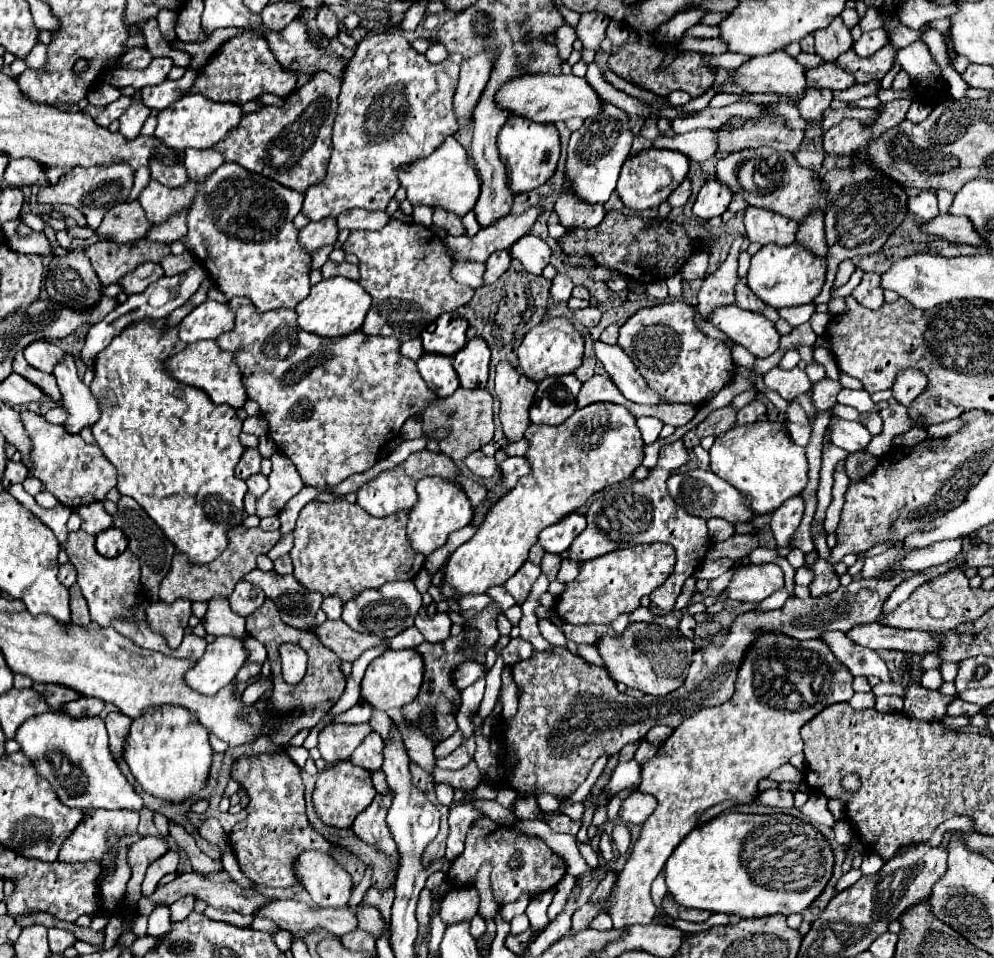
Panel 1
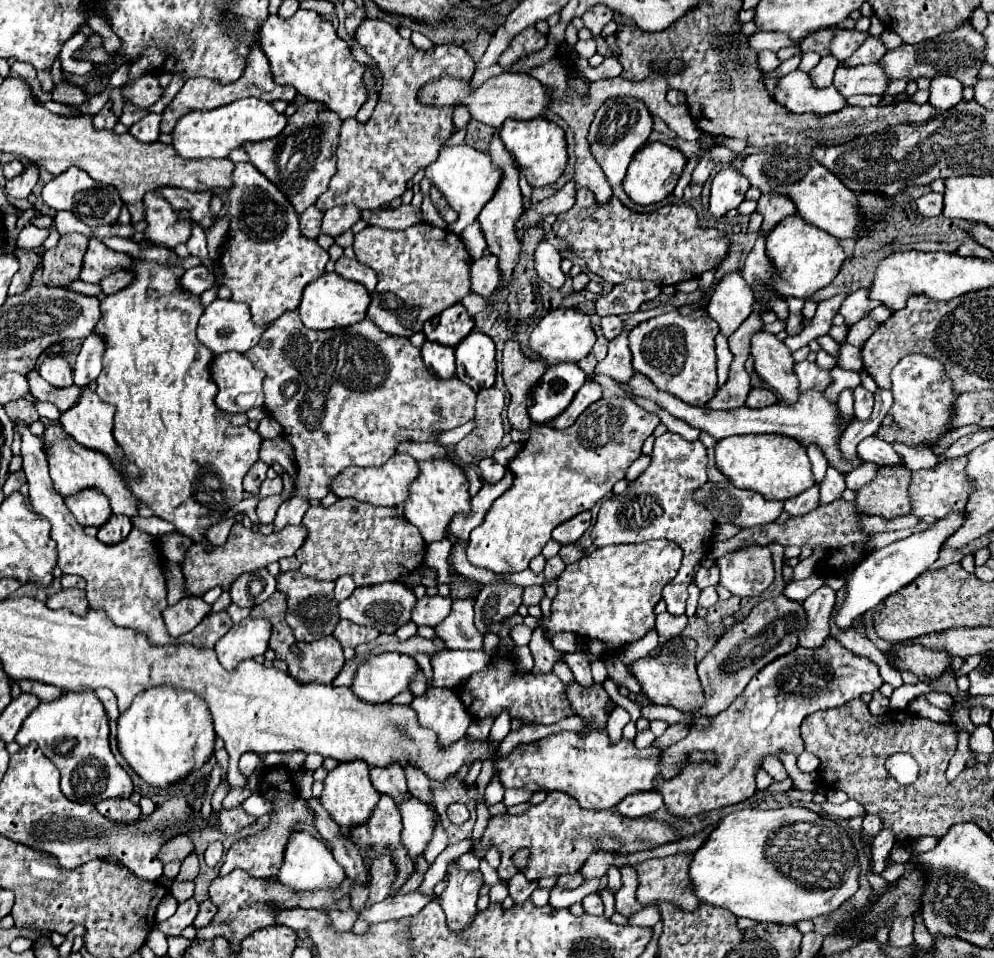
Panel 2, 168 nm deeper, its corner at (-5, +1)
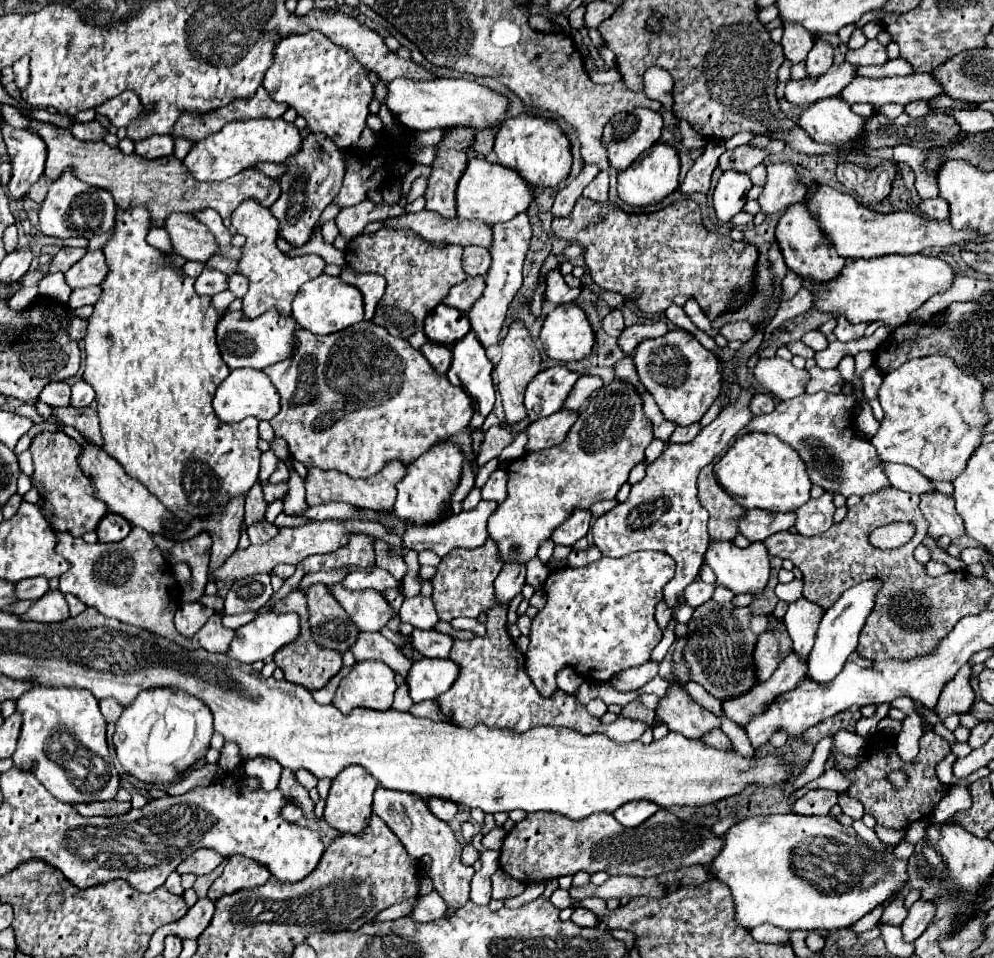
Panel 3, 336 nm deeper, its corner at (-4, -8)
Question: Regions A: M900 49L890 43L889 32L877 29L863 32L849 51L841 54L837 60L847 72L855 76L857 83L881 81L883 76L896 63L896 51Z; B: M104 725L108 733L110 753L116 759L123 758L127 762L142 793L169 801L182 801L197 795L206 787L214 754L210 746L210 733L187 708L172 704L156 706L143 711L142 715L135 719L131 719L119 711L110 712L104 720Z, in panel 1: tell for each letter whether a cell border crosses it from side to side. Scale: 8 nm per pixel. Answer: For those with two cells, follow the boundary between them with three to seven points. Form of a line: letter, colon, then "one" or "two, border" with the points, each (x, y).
A: two, border (889, 43), (886, 43), (866, 57), (858, 55), (852, 46)
B: two, border (132, 719), (124, 737), (122, 757)

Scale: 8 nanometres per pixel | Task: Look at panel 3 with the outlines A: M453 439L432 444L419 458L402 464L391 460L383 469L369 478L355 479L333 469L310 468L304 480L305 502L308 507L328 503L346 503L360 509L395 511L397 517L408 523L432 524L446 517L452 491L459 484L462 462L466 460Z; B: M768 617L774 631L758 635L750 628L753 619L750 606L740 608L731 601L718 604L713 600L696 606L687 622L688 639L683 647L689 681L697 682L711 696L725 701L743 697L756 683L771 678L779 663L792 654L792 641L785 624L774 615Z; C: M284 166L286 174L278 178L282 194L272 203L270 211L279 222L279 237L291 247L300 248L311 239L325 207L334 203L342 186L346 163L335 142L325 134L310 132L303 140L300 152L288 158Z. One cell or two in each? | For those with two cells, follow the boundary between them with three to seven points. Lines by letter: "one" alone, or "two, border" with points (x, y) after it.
A: two, border (406, 465), (403, 475), (394, 484), (394, 510)
B: two, border (758, 635), (753, 650), (753, 660), (758, 682)
C: one

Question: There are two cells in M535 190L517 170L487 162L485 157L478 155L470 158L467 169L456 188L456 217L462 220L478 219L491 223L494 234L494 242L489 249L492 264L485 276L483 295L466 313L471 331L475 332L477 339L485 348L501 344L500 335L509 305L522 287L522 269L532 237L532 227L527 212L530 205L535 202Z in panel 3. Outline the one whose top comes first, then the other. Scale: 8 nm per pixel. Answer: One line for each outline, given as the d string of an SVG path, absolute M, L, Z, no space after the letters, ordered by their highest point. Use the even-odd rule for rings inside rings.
M475 155L470 158L456 188L456 217L462 220L478 219L491 225L507 222L529 211L530 205L535 202L535 190L517 170L487 162L485 157Z
M527 212L518 214L507 222L492 225L492 229L494 242L489 249L492 264L485 276L483 295L474 302L466 313L471 331L475 332L477 339L485 348L501 344L500 335L509 305L522 287L522 269L532 237L532 227Z

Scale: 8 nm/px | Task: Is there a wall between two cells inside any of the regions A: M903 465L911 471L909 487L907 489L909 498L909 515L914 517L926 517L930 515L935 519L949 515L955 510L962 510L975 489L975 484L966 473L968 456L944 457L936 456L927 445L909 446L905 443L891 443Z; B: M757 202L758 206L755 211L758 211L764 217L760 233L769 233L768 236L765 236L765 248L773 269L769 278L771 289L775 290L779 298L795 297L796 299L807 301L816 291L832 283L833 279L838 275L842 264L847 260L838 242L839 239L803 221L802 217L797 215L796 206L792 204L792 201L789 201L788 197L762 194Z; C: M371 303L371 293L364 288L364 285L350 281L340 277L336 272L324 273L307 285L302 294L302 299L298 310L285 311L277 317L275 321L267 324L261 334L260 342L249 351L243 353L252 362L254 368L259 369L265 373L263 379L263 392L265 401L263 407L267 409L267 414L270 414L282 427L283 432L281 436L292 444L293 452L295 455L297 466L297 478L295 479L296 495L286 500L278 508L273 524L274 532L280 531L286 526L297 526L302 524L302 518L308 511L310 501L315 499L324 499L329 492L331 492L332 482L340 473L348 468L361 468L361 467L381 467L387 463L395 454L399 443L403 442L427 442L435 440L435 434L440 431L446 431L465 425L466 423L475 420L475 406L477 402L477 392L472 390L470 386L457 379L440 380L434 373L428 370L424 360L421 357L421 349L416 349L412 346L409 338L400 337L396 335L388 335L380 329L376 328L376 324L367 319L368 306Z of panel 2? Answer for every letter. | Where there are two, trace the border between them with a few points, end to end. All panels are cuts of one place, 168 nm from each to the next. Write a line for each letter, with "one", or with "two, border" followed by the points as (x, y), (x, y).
A: two, border (939, 457), (933, 465), (911, 472)
B: two, border (796, 214), (786, 216), (768, 232)
C: two, border (298, 310), (299, 319), (306, 326), (314, 329), (340, 328), (366, 318)

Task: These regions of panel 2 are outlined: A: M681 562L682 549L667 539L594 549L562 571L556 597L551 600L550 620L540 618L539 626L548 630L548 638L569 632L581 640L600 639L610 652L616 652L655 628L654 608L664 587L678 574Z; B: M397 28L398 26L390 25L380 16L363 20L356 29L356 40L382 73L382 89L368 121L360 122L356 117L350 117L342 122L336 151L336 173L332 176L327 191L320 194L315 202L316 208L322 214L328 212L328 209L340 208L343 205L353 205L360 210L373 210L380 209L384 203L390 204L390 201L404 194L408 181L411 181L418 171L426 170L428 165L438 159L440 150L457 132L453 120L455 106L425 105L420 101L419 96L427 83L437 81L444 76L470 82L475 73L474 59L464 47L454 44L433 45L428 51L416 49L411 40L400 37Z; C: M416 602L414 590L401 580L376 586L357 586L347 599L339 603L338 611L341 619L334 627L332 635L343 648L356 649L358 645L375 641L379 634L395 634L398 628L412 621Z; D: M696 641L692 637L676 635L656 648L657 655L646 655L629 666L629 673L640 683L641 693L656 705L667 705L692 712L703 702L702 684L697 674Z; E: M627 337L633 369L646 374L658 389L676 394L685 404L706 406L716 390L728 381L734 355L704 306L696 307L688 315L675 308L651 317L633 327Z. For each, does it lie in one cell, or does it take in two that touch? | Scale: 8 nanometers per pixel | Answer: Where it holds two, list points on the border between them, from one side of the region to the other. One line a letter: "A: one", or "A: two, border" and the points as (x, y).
A: one
B: one
C: two, border (341, 618), (363, 626), (371, 626), (379, 633)
D: one
E: two, border (718, 331), (713, 338), (716, 355), (716, 386), (718, 388)

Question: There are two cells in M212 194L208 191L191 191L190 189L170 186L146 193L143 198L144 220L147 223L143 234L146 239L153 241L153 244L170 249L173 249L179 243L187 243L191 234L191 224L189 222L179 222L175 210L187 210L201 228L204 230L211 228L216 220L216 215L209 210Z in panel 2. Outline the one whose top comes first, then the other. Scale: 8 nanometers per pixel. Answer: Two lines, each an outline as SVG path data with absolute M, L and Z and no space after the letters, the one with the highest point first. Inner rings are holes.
M162 187L154 192L164 197L174 210L187 210L196 223L207 230L215 223L216 215L209 210L213 193L208 191L191 191L179 187Z
M148 192L143 198L146 239L161 247L173 249L179 243L187 243L191 234L189 222L179 222L172 205L156 192Z

